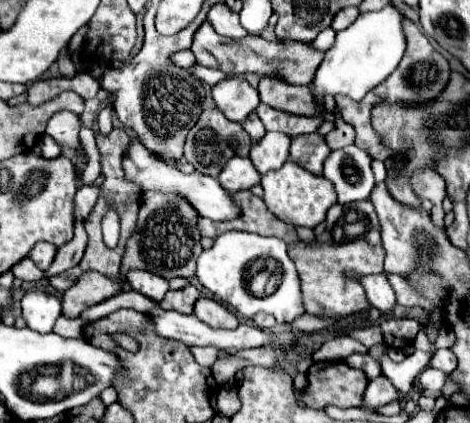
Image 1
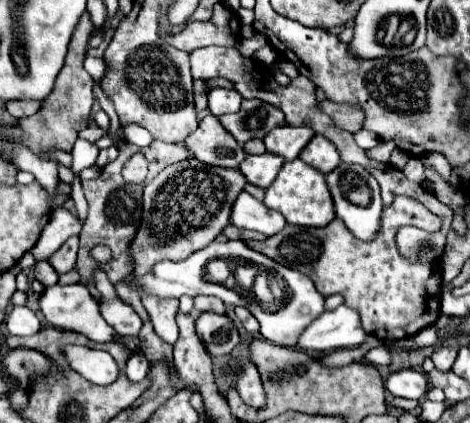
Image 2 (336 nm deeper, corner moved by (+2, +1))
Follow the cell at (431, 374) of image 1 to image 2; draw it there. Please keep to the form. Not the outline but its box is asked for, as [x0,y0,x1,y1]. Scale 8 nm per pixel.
[385,368,427,400]

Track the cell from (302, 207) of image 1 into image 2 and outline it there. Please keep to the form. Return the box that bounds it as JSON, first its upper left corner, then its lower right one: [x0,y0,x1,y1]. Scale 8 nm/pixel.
[263,158,335,228]

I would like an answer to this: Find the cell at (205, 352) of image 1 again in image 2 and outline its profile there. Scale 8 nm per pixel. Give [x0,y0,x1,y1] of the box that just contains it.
[141,296,179,344]

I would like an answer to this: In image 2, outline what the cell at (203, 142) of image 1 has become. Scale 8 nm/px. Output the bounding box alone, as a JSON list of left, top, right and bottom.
[185,116,243,168]

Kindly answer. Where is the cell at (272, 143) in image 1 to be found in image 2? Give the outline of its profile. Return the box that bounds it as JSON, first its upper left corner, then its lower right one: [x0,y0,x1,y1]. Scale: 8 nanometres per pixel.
[263,126,315,160]

